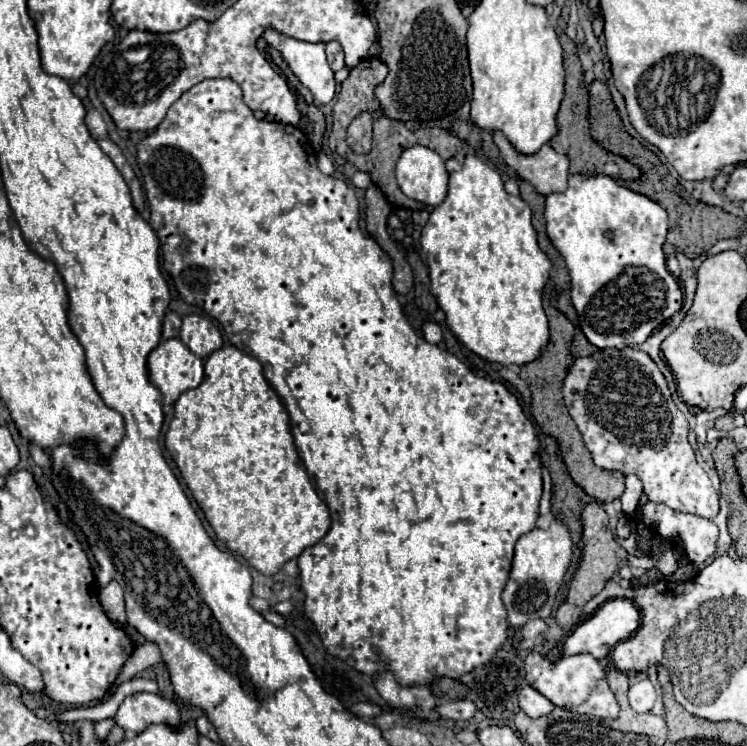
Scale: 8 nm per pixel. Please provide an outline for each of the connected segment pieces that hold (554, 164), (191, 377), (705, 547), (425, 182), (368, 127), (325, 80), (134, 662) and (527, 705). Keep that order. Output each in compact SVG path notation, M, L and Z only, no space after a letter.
M500 132L494 134L494 142L498 144L504 162L514 168L520 178L528 180L540 194L548 196L564 192L568 180L568 158L564 154L558 154L550 144L544 144L538 154L524 156L516 152Z
M178 338L162 340L148 354L148 378L160 390L162 404L174 404L186 390L204 378L204 360L188 350Z
M648 502L640 510L644 522L676 546L682 546L692 564L704 564L716 552L718 526L702 516L674 512L664 504Z
M412 146L402 152L396 164L400 190L422 204L438 206L446 198L448 172L444 160L426 146Z
M364 110L348 126L348 146L356 154L368 154L370 152L370 144L372 144L372 120L374 120L372 112Z
M268 30L264 40L274 46L290 70L298 76L298 80L312 92L314 104L324 106L334 98L334 72L326 62L326 42L300 42L296 38L278 34L276 30Z
M144 642L140 648L134 650L134 654L128 658L128 662L124 664L116 684L124 684L128 682L132 676L140 674L142 670L154 666L160 660L160 648L156 642Z
M528 684L518 692L518 704L530 718L540 718L540 716L552 712L552 708L554 708L554 704L546 696L542 696L538 690L534 690Z

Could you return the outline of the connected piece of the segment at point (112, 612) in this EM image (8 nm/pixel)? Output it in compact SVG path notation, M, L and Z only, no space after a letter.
M110 580L102 590L100 590L100 602L110 620L116 624L126 624L126 614L124 614L124 590L116 580Z

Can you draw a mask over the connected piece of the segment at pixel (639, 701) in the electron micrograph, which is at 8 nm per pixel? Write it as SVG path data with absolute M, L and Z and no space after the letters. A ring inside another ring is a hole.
M644 678L630 686L628 698L630 698L630 706L636 712L650 712L656 702L656 688L648 678Z

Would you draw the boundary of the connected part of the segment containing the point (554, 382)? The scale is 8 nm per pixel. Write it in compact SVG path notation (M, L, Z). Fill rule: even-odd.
M552 306L546 308L546 316L550 322L550 342L534 362L522 366L522 370L520 370L522 380L528 382L528 386L532 390L532 406L534 406L532 416L534 416L536 424L542 428L542 432L546 432L558 440L566 468L568 468L570 476L574 478L574 482L578 486L582 486L584 492L588 496L596 498L598 502L602 502L602 504L612 502L612 500L620 498L624 492L624 474L622 472L608 472L608 470L602 470L594 464L588 448L584 446L582 434L576 428L574 420L570 418L570 414L564 406L564 398L562 398L562 382L564 382L564 378L568 374L568 366L572 362L570 344L572 344L572 336L574 336L574 326L560 310L556 310Z

